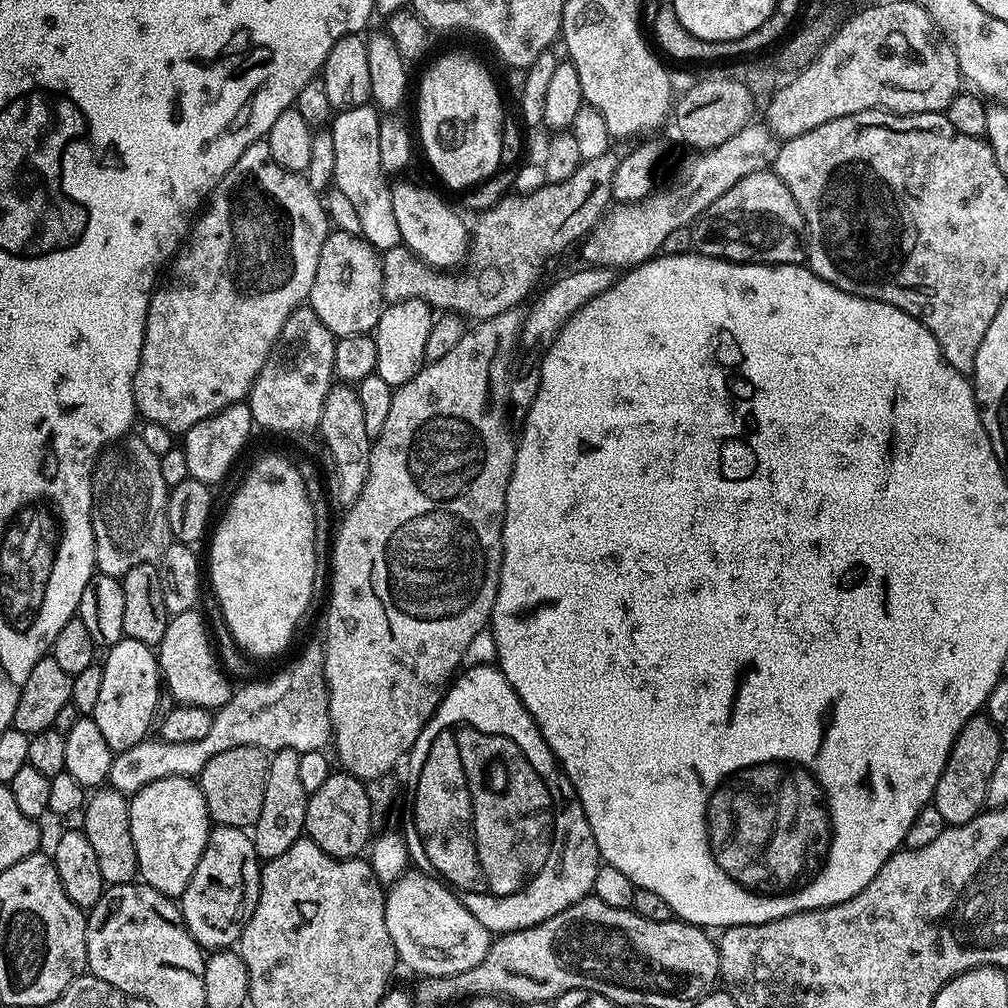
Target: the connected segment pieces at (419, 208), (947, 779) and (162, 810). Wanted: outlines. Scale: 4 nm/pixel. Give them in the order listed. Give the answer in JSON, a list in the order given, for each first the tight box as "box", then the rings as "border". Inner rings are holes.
[{"box":[392,180,470,270],"border":[[[404,180],[401,184],[398,182],[392,184],[392,201],[394,202],[394,218],[398,221],[398,234],[400,235],[400,239],[402,241],[403,247],[409,248],[412,253],[416,256],[420,257],[421,260],[425,260],[428,264],[431,264],[432,267],[438,268],[441,270],[452,270],[455,269],[455,264],[465,259],[467,255],[468,249],[470,247],[470,228],[469,225],[466,223],[464,225],[464,220],[462,217],[459,216],[458,213],[455,212],[454,209],[451,208],[450,205],[447,204],[446,201],[443,200],[442,197],[439,196],[436,192],[431,192],[428,188],[423,188],[420,184],[411,184],[410,181]]]},{"box":[934,714,1006,825],"border":[[[987,714],[972,716],[962,726],[958,738],[948,755],[946,766],[942,770],[942,778],[938,778],[938,786],[934,797],[934,805],[942,814],[945,825],[965,824],[980,815],[985,807],[986,786],[990,786],[990,774],[998,762],[1006,744],[1000,741],[1001,729]]]},{"box":[128,776,210,898],"border":[[[187,776],[158,778],[158,782],[150,782],[142,786],[142,790],[131,793],[128,809],[130,810],[130,834],[134,838],[134,850],[138,854],[139,879],[164,896],[173,898],[183,896],[202,858],[210,831],[206,798],[202,794],[199,783]]]}]

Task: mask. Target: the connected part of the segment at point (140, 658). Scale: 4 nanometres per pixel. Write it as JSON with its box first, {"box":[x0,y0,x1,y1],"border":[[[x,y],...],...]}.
{"box":[90,639,162,753],"border":[[[122,639],[107,649],[105,660],[102,660],[104,673],[102,674],[102,690],[98,693],[98,706],[90,713],[90,719],[96,723],[98,730],[102,730],[102,738],[112,747],[113,753],[122,750],[130,750],[138,742],[149,739],[150,720],[155,714],[155,707],[159,698],[159,690],[162,687],[162,677],[160,675],[160,665],[158,656],[149,645],[137,640]]]}

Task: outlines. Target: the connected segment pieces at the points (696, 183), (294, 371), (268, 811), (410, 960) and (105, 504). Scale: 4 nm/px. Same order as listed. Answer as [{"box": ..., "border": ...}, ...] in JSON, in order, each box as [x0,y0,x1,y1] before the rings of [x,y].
[{"box":[582,124,779,270],"border":[[[752,124],[722,142],[721,146],[693,151],[689,160],[681,162],[680,173],[668,192],[656,190],[643,200],[620,202],[609,207],[582,241],[584,256],[588,259],[585,261],[593,268],[627,270],[653,259],[661,251],[662,242],[669,233],[695,224],[698,217],[730,187],[752,173],[771,167],[776,161],[779,145],[777,137],[767,127]]]},{"box":[246,306,337,432],"border":[[[301,306],[295,308],[294,311],[286,318],[286,322],[282,326],[282,330],[278,334],[278,338],[274,342],[274,346],[270,350],[270,354],[266,358],[266,362],[258,374],[254,378],[251,390],[248,391],[246,403],[248,409],[252,411],[252,422],[257,429],[265,428],[268,432],[308,432],[319,429],[320,419],[322,418],[322,406],[326,402],[326,394],[328,389],[334,384],[334,350],[336,349],[337,337],[333,336],[330,330],[326,330],[326,326],[322,326],[322,318],[318,318],[318,314],[314,314],[311,306]]]},{"box":[251,748,309,862],"border":[[[283,748],[282,751],[273,753],[269,759],[262,813],[251,833],[256,856],[261,861],[267,862],[284,854],[303,835],[309,793],[304,791],[302,782],[299,781],[299,757],[300,753],[294,749]]]},{"box":[384,871,493,977],"border":[[[405,871],[390,884],[384,897],[386,930],[390,930],[399,963],[420,972],[416,974],[421,977],[449,976],[478,966],[486,958],[493,933],[458,902],[443,880],[424,872]]]},{"box":[92,434,174,578],"border":[[[128,434],[100,453],[92,470],[92,529],[96,543],[96,567],[107,576],[123,578],[139,564],[156,564],[174,543],[168,521],[168,493],[158,471],[160,458],[146,446],[140,434]]]}]

